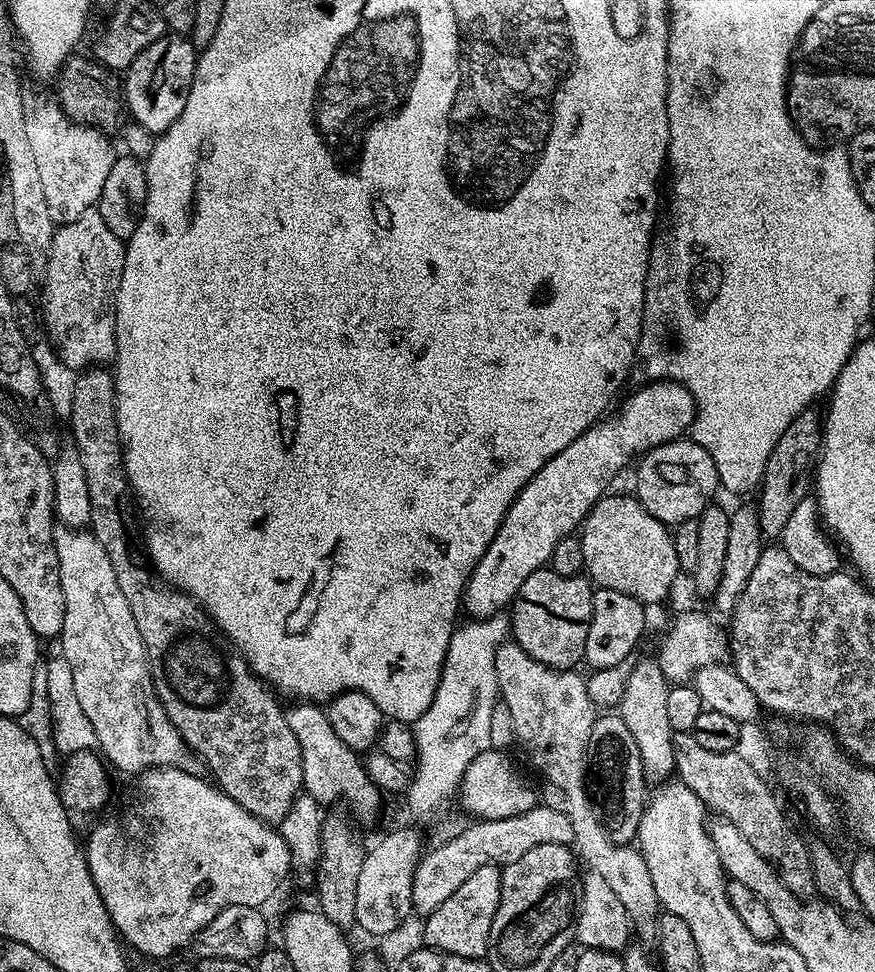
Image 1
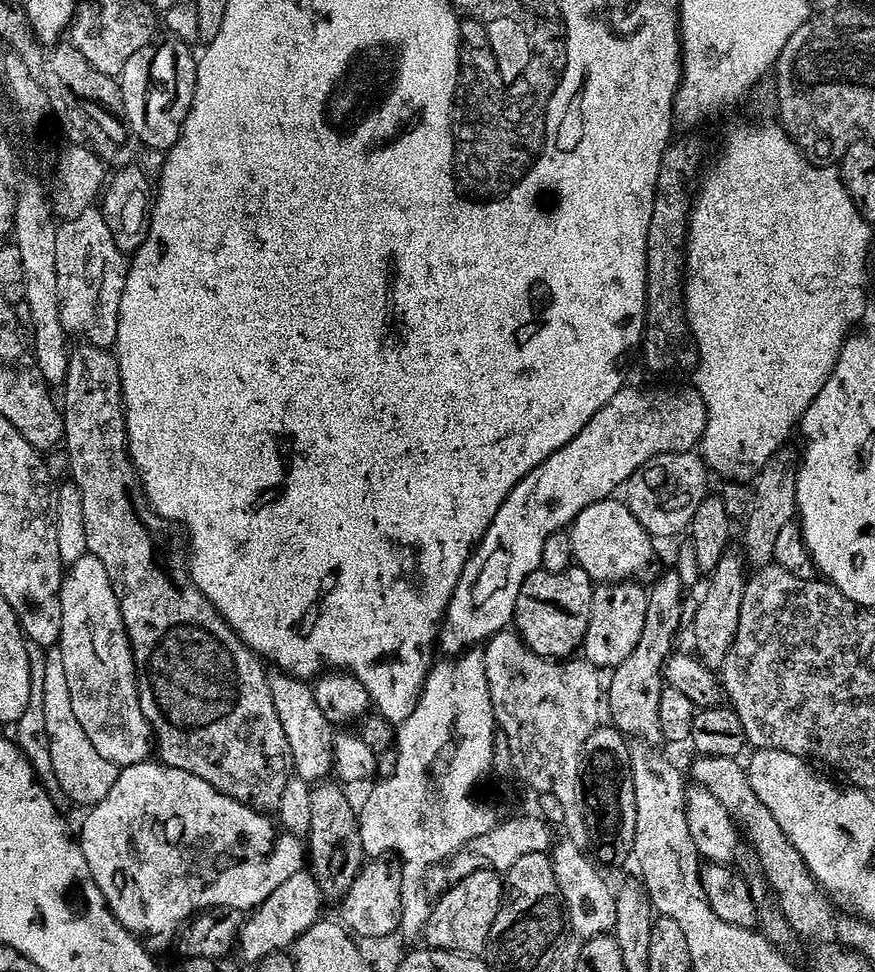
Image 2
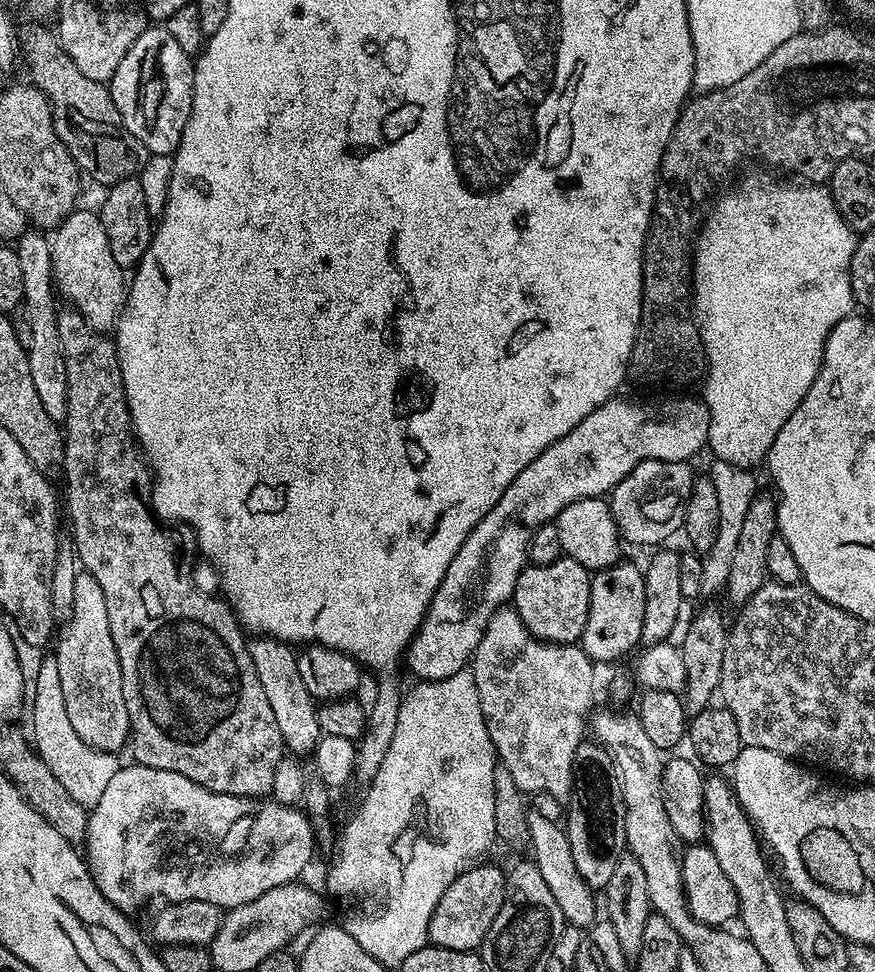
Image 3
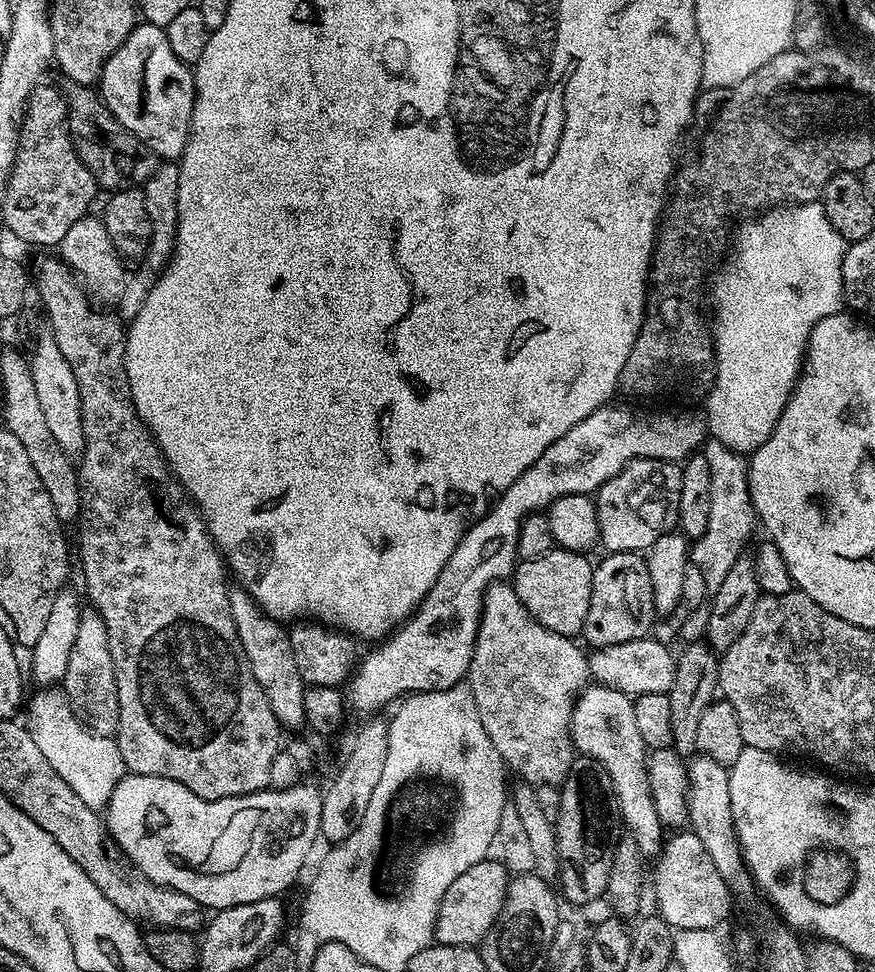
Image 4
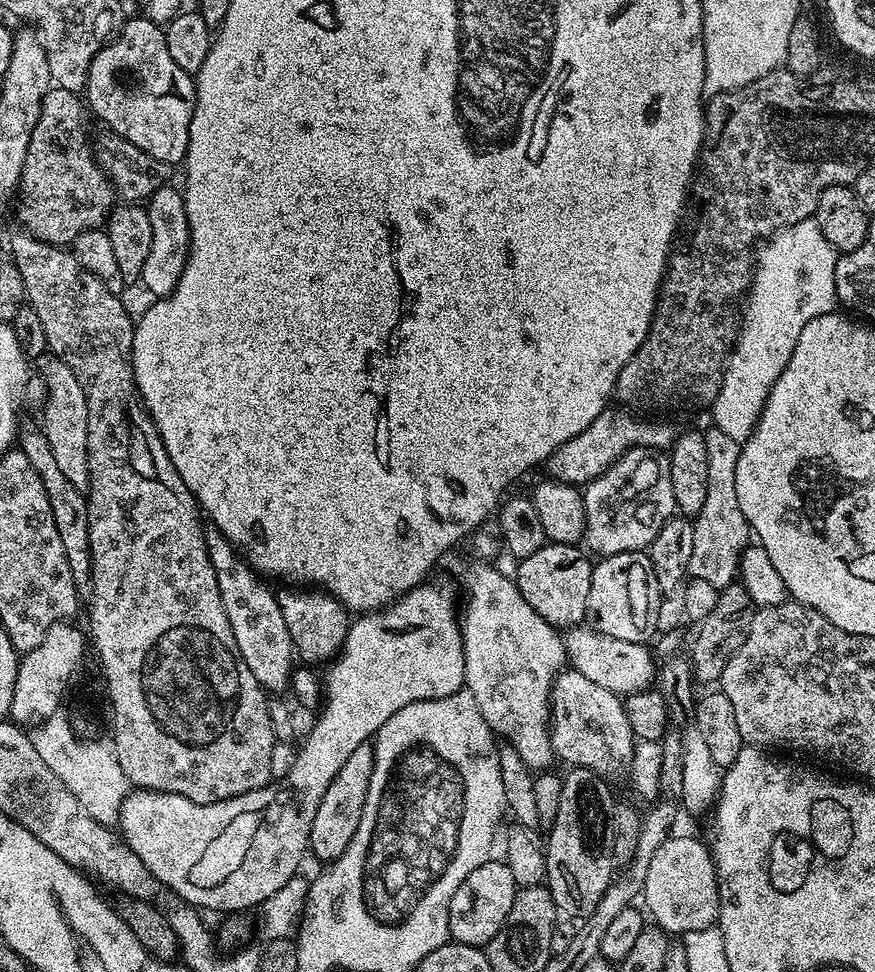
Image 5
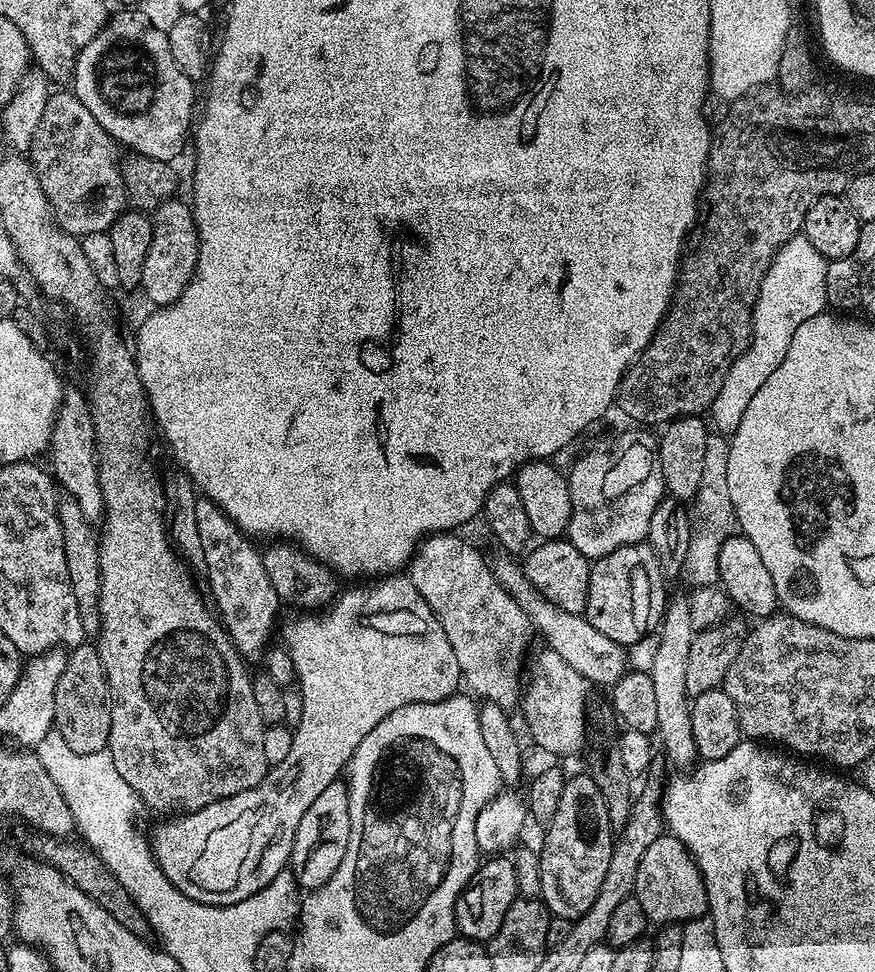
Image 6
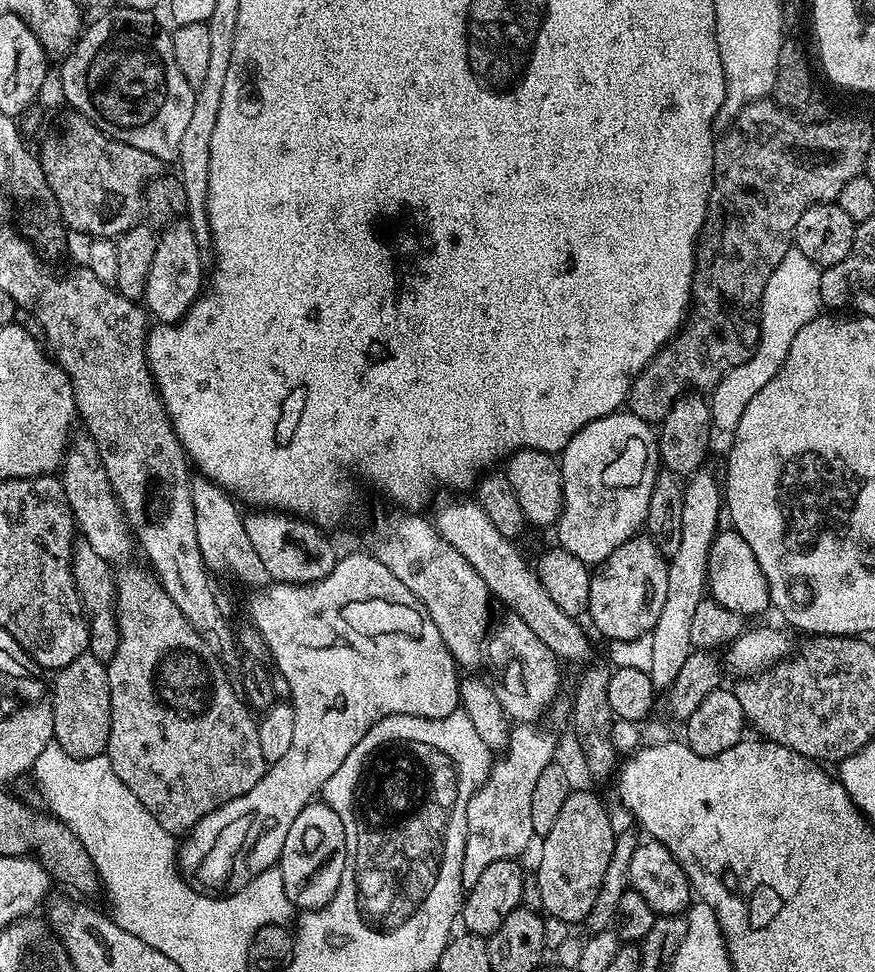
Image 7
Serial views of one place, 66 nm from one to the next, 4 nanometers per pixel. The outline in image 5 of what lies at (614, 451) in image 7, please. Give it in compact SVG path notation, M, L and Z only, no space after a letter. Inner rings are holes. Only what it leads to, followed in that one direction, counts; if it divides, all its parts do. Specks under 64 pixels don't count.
M631 448L601 476L583 485L584 538L589 553L597 557L638 552L654 542L658 530L676 512L674 490L670 486L670 466L663 451Z

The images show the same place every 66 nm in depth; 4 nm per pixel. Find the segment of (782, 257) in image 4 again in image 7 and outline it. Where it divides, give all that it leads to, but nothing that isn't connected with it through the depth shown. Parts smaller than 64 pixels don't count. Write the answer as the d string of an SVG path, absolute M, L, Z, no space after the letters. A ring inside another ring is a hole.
M795 250L788 252L782 262L770 274L770 282L766 282L760 307L760 345L754 354L742 366L734 366L722 382L710 393L712 409L712 426L717 433L732 434L738 426L739 419L745 413L750 398L770 382L778 374L782 362L786 362L786 354L790 354L790 342L794 342L794 334L806 326L816 316L821 315L820 303L820 273L821 269L806 254Z

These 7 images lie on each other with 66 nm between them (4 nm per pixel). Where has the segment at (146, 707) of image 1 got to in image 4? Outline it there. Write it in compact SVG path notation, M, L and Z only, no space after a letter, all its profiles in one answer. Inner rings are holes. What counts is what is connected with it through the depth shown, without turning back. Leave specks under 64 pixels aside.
M94 610L81 611L78 638L74 638L74 650L70 650L70 662L66 662L62 687L68 696L72 711L96 735L112 736L115 733L118 726L118 694L114 664L110 658L104 620Z

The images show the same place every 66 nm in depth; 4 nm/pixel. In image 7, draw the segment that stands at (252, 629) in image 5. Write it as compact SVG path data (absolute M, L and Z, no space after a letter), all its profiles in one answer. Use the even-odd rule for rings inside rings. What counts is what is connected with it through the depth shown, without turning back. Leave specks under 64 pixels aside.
M199 474L193 475L192 478L192 497L194 526L198 530L198 550L209 573L221 572L224 576L233 576L240 584L249 584L249 589L263 589L269 583L266 565L259 560L250 542L250 534L246 534L244 516L236 509L237 501L213 480Z

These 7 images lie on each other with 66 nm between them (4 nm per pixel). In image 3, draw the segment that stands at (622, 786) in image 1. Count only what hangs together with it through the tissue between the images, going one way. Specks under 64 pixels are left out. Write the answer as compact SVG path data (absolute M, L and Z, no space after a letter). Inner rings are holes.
M581 742L576 751L576 766L572 769L572 783L574 800L580 803L580 808L569 807L566 812L570 854L574 854L578 874L582 874L590 886L603 886L610 882L614 866L618 866L628 847L626 802L612 755L598 743Z

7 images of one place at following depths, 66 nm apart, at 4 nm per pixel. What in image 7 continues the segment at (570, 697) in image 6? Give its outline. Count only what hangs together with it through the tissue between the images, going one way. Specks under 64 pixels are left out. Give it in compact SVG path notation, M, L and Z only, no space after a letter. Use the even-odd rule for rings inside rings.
M504 614L500 625L489 631L486 641L486 668L492 671L491 683L506 710L509 720L516 724L536 724L539 716L551 706L560 692L561 661L530 631L522 618Z

